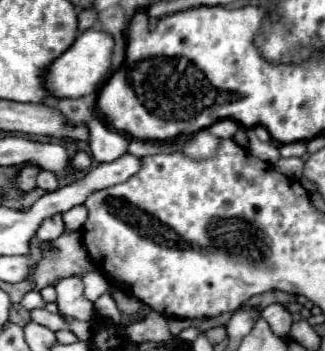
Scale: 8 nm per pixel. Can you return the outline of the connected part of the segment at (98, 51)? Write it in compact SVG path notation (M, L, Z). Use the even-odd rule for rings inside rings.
M89 29L77 37L77 41L59 57L51 63L47 71L47 89L53 97L83 97L89 93L99 91L99 85L103 83L105 75L111 69L111 55L115 49L115 41L109 33L99 31L99 29Z

